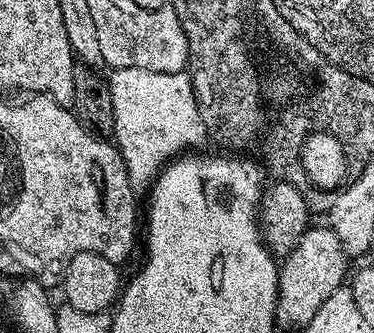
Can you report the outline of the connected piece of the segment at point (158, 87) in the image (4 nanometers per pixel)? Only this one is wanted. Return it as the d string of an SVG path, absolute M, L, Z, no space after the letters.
M144 68L114 70L108 82L114 101L116 142L119 147L130 149L129 157L150 158L147 162L133 163L130 180L135 187L146 188L158 177L161 160L170 160L191 148L198 148L207 137L200 120L198 101L190 83L189 73L148 72Z

